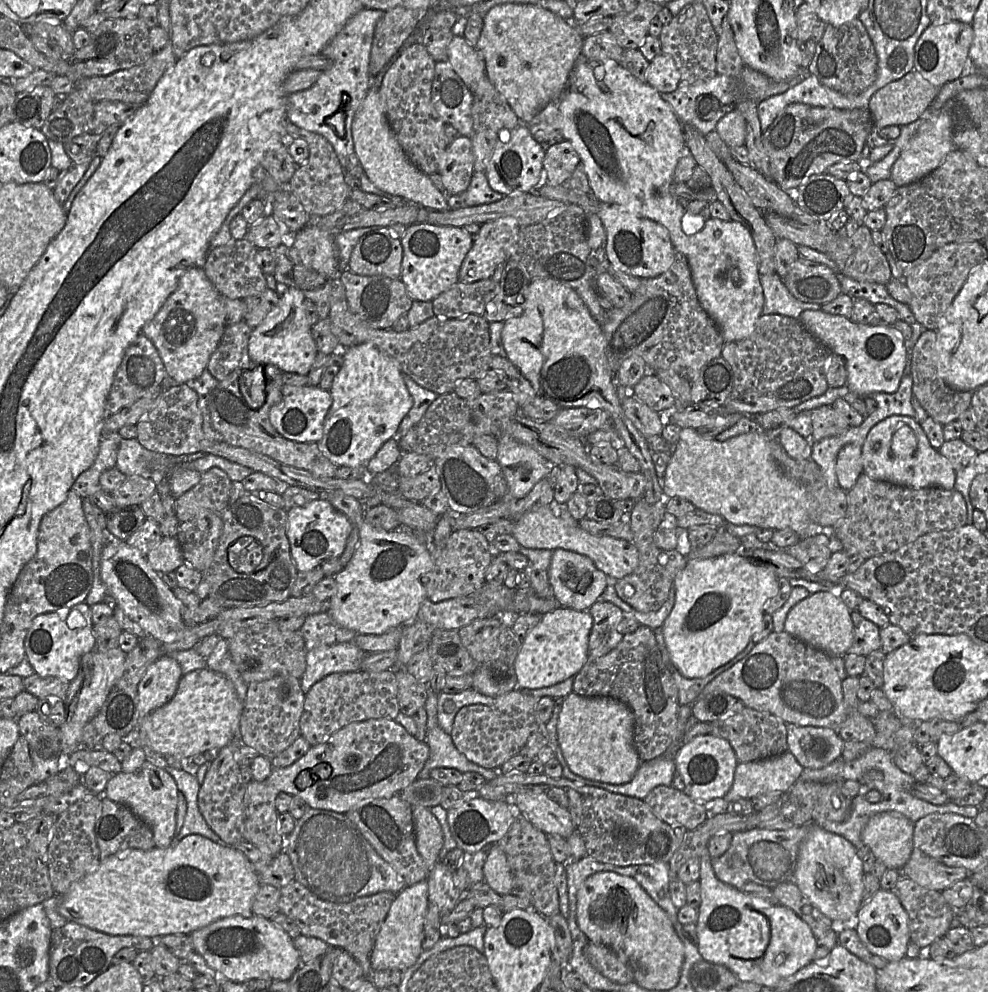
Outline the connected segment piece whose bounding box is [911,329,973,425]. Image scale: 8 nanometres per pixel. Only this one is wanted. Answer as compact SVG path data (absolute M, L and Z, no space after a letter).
M926 329L918 338L912 350L911 376L913 379L913 396L927 414L941 425L946 425L958 419L961 413L971 406L972 391L958 391L948 386L938 375L936 368L936 342L935 330Z

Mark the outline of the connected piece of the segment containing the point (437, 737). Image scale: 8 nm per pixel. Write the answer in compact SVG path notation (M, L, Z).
M429 689L424 705L427 711L427 727L425 743L429 746L429 758L419 773L419 778L429 778L434 768L453 768L461 773L476 772L478 765L469 761L455 746L451 736L438 724L438 694Z

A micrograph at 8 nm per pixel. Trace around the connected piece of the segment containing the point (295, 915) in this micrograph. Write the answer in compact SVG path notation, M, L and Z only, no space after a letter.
M296 880L281 887L280 893L280 912L298 925L302 935L318 938L331 947L346 950L362 966L365 976L372 973L370 954L396 894L384 891L348 903L332 903L318 898Z

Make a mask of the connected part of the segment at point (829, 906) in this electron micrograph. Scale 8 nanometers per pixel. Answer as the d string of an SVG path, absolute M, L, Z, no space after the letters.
M810 823L800 845L793 881L819 910L839 927L853 925L863 904L863 865L855 846L838 834Z

